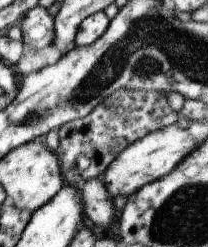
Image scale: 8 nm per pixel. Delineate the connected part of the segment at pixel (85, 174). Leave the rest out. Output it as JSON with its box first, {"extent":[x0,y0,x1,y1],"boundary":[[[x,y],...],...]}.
{"extent":[57,90,178,187],"boundary":[[[127,90],[113,91],[88,115],[64,123],[57,130],[57,161],[66,186],[78,187],[86,179],[100,177],[108,164],[125,147],[162,127],[174,125],[178,113],[170,109],[165,92]]]}

